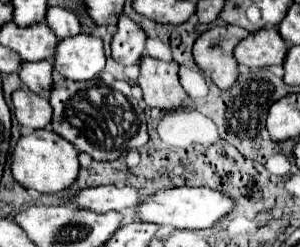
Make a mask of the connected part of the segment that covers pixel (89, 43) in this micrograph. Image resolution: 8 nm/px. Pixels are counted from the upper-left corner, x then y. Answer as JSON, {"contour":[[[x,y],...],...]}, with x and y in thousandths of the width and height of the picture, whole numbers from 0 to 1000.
{"contour":[[[263,134],[190,174],[177,271],[197,304],[243,328],[290,328],[337,296],[350,271],[343,166],[297,134]]]}

